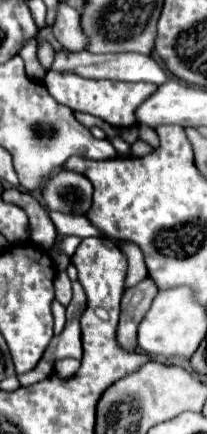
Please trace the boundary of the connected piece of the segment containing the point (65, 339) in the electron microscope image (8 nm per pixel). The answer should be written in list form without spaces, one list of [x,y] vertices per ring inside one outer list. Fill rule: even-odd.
[[[74,281],[72,287],[74,287],[74,297],[72,297],[72,303],[66,309],[64,331],[50,341],[50,345],[46,347],[38,365],[32,371],[18,377],[22,385],[32,385],[32,379],[46,379],[48,371],[54,371],[54,361],[83,353],[80,315],[86,309],[86,297],[84,297],[82,285],[78,281]]]

